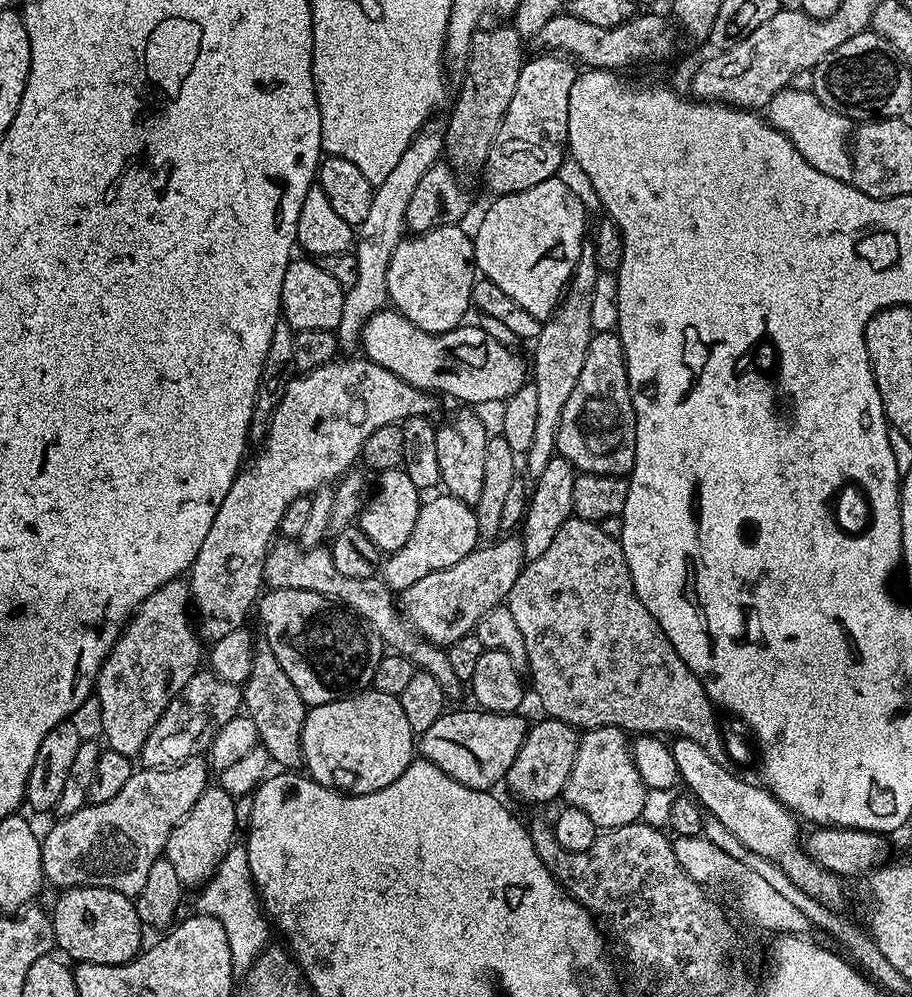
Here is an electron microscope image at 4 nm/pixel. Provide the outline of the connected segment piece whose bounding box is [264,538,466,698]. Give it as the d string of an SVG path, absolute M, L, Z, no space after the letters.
M287 538L273 543L264 563L264 582L268 588L310 590L314 594L322 594L328 600L336 601L355 616L359 616L395 655L405 656L419 671L429 672L438 682L438 686L442 686L445 697L460 696L463 692L465 695L465 685L458 678L458 674L454 674L447 651L441 645L425 640L412 629L412 625L400 615L397 597L383 579L376 576L346 578L346 574L340 573L334 566L334 558L327 547L302 549L297 541Z

